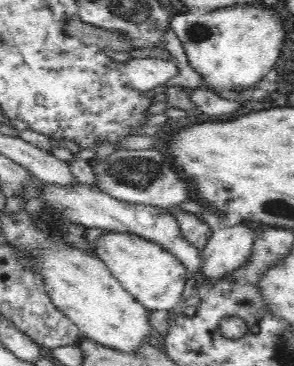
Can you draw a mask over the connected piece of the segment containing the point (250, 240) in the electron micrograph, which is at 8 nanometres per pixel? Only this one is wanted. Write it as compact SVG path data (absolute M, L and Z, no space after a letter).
M239 224L218 229L201 249L203 264L201 275L207 281L220 281L246 263L256 241L254 229Z

